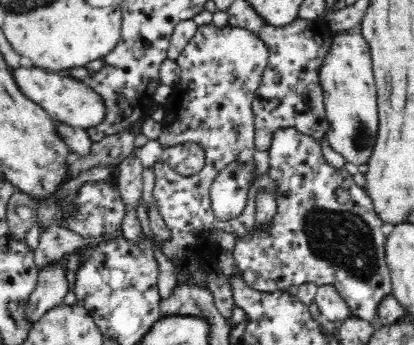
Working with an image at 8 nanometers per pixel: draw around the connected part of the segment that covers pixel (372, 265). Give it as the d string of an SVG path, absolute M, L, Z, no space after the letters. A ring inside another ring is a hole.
M283 128L275 132L267 151L270 156L268 178L270 178L270 181L274 182L274 200L275 203L277 203L277 208L271 220L268 220L268 223L264 227L261 227L261 223L255 224L255 228L252 231L244 235L235 235L235 246L233 246L230 255L235 259L236 268L238 268L238 272L240 272L243 280L247 283L247 286L250 286L253 290L267 293L277 292L279 290L287 291L290 286L298 287L304 282L314 282L318 284L318 286L333 284L339 291L339 294L344 298L350 315L359 320L364 320L364 322L371 324L371 326L376 329L381 328L384 324L381 322L381 319L379 319L379 313L377 312L379 312L381 300L383 300L385 296L392 294L392 282L390 281L390 275L388 274L386 265L386 235L380 228L382 224L380 224L380 221L376 218L375 207L373 207L371 199L368 198L368 193L363 187L355 183L353 175L351 175L347 169L335 169L335 166L331 166L331 164L325 160L325 156L323 156L323 146L321 146L321 141L317 139L317 137L299 132L296 128Z

